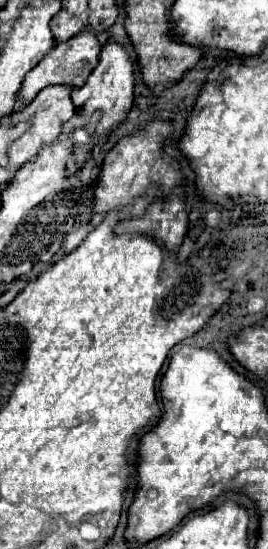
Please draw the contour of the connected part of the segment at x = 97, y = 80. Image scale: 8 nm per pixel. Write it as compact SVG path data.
M108 40L104 44L104 48L102 48L98 66L88 76L86 84L72 92L72 102L76 106L76 114L74 114L74 120L70 120L70 124L64 126L64 136L70 136L74 128L84 126L90 120L92 112L102 110L102 120L100 120L100 124L96 128L96 136L92 138L92 144L96 144L104 134L108 134L112 128L116 128L126 118L126 114L128 114L128 110L132 106L132 100L134 100L134 68L132 68L132 60L130 60L130 56L126 54L126 48L120 42Z

